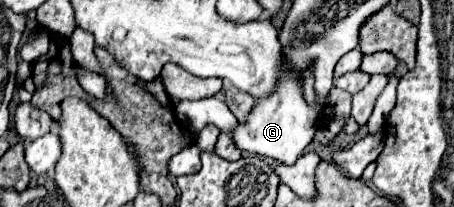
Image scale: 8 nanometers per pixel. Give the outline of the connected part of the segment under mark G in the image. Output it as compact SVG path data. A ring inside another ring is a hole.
M292 73L292 77L284 77L284 81L280 81L272 97L256 103L256 109L252 109L244 125L236 127L232 139L242 151L270 157L274 161L280 161L282 165L292 165L296 163L298 155L302 155L304 147L312 141L318 125L320 125L320 113L308 109L306 101L300 97L296 73Z

